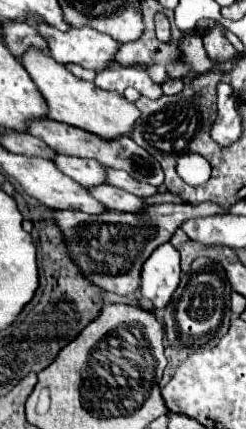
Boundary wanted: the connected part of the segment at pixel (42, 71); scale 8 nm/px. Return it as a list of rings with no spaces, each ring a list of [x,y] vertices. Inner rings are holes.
[[[29,50],[21,58],[21,64],[25,66],[31,80],[41,90],[43,98],[47,100],[51,120],[81,128],[81,130],[91,132],[103,140],[117,140],[117,138],[129,136],[133,132],[135,122],[139,120],[141,114],[119,92],[107,92],[107,90],[97,88],[93,82],[75,78],[63,64],[55,62],[51,56],[43,54],[41,50]]]

